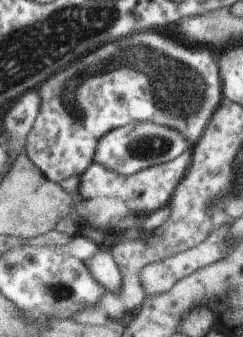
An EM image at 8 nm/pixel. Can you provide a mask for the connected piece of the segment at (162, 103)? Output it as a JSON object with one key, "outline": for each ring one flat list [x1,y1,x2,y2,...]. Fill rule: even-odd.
{"outline":[[152,29,132,33,115,42,100,45,71,67,56,73,36,88,41,98,41,107,24,150,46,177,55,183,72,176,82,177,93,165,95,148,100,138,109,130,133,122,148,121,173,128,183,136,188,143,188,149,194,146,194,140,205,130,204,124,198,120,208,118,215,112,214,108,218,108,221,80,218,80,219,70,216,70,216,62,210,49,202,45,200,48,190,48,176,42,174,37,178,36,166,36,152,32]]}

